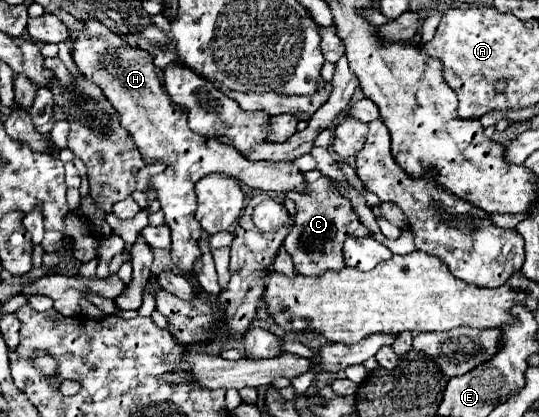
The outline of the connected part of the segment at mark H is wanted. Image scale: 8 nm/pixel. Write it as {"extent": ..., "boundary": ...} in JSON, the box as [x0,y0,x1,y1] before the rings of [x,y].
{"extent":[70,18,308,276],"boundary":[[[94,18],[82,20],[82,30],[70,30],[72,58],[78,70],[94,80],[104,92],[104,96],[112,102],[122,118],[122,126],[130,132],[138,150],[146,158],[146,162],[164,162],[168,168],[152,178],[152,186],[162,204],[162,212],[166,214],[166,224],[172,230],[172,262],[186,274],[194,276],[194,262],[202,258],[202,250],[198,240],[202,236],[202,228],[194,218],[196,210],[196,194],[194,184],[208,174],[228,174],[238,178],[242,184],[262,192],[308,192],[308,182],[298,166],[292,162],[250,162],[238,150],[202,134],[196,134],[188,128],[186,110],[182,106],[174,106],[170,96],[166,94],[162,74],[154,66],[150,54],[140,50],[138,46],[130,46],[124,38],[110,32],[104,24]]]}

